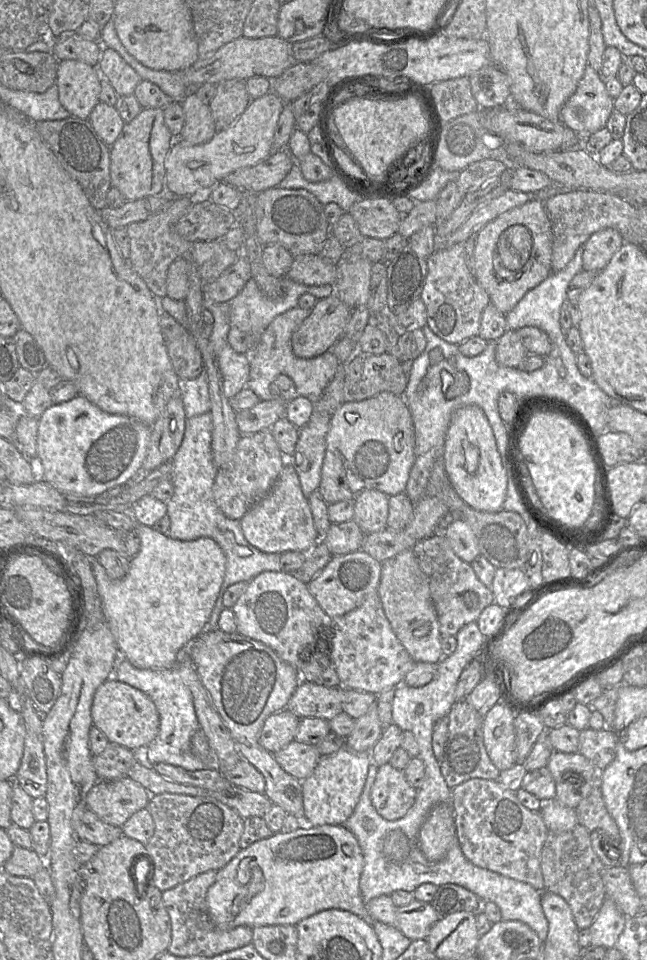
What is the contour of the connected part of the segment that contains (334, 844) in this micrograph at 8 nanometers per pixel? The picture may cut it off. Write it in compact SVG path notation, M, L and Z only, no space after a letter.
M303 824L293 832L279 831L268 838L261 839L252 843L247 848L240 849L239 852L226 864L217 871L216 880L210 886L206 895L208 913L213 923L221 930L230 930L237 926L246 925L251 928L266 925L294 925L296 926L301 920L327 909L341 909L349 911L367 922L373 927L376 920L370 917L365 901L362 898L359 881L364 867L364 857L359 847L356 837L344 825L322 825L313 826Z

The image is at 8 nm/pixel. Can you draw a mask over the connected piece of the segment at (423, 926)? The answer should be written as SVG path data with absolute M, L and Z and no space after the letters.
M414 899L406 906L397 907L392 926L414 941L425 939L438 920L439 916L430 903Z

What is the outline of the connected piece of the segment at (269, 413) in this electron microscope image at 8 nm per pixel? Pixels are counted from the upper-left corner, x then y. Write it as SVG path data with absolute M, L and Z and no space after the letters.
M282 399L260 401L250 409L236 412L235 421L239 432L248 435L270 430L280 418L285 416L287 403Z

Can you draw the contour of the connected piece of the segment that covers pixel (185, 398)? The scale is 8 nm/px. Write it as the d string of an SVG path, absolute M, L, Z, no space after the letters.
M204 370L194 379L181 381L181 398L186 419L210 411L208 381Z

